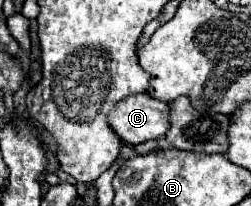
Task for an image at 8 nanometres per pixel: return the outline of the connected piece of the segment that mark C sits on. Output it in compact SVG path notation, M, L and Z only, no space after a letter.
M147 93L131 95L115 105L107 117L109 127L127 145L139 145L149 139L161 139L167 131L167 103Z

